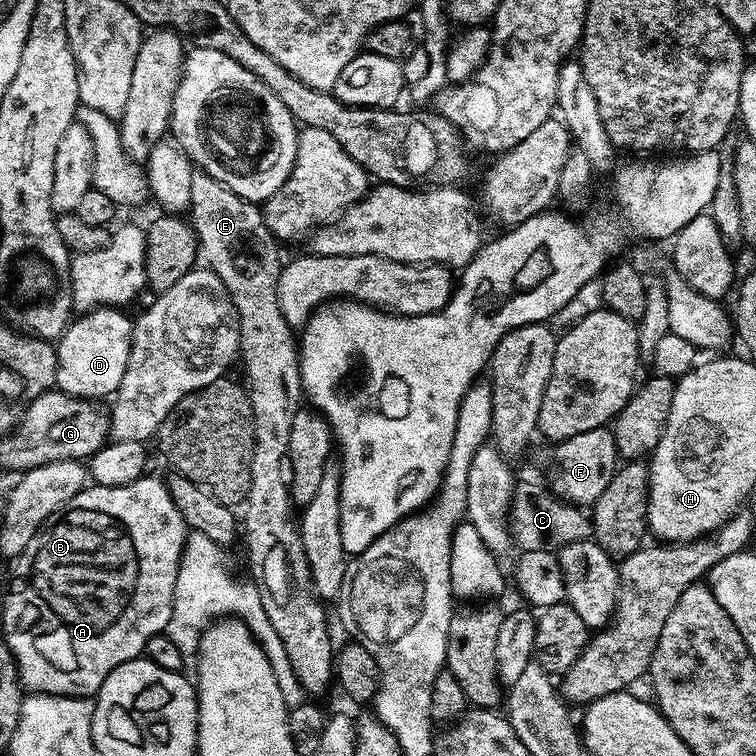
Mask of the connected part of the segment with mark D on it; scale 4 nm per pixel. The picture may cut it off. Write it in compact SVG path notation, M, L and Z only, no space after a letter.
M101 306L77 315L69 323L61 334L59 340L55 341L57 354L57 378L55 387L61 392L86 398L87 400L103 401L104 396L111 397L122 382L122 374L126 374L126 362L130 362L130 346L132 345L133 317L127 316L127 311L116 306Z

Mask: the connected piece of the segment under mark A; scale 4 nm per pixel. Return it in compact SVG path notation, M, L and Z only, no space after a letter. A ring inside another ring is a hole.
M145 474L137 478L136 481L130 482L128 485L120 486L102 486L96 484L95 486L86 486L78 493L74 498L70 498L70 502L63 504L57 512L49 518L52 524L96 524L96 538L102 538L102 546L98 546L100 554L100 560L104 562L98 562L100 566L104 566L102 570L106 572L98 572L92 576L92 572L86 572L78 578L86 578L86 582L90 582L90 588L84 588L86 592L90 592L88 596L98 596L102 600L82 600L82 602L74 602L74 604L68 604L66 600L66 606L64 608L52 608L48 606L48 600L42 596L42 592L34 592L32 588L24 586L24 575L19 566L12 568L12 585L9 586L9 596L4 600L4 632L2 632L2 639L8 644L8 649L12 651L13 658L16 659L16 673L20 676L20 683L29 693L37 694L39 692L46 692L50 696L82 696L85 698L95 697L96 693L100 691L102 682L106 682L106 678L111 672L118 666L122 666L128 660L135 660L147 649L150 638L161 635L167 629L170 622L170 610L172 609L172 599L174 598L174 586L176 585L176 579L178 578L178 570L180 569L180 559L184 553L184 544L188 540L189 527L184 523L183 516L178 510L178 506L171 498L171 494L168 492L167 483L163 479L159 480L156 476L151 474ZM92 578L110 578L110 580L104 580L104 582L116 582L116 584L92 584L92 582L98 582L98 580L92 580Z

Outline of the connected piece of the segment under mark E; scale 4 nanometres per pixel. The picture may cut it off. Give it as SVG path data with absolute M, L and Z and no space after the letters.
M199 170L192 174L188 212L190 225L199 245L199 255L203 263L214 274L218 274L218 278L222 278L232 305L240 316L240 351L242 364L244 360L244 372L248 375L246 387L252 407L256 443L254 459L250 462L250 490L242 508L242 542L244 540L248 546L248 564L252 567L253 576L251 579L260 595L262 610L266 610L266 618L270 618L270 626L274 626L278 638L282 638L296 681L302 685L305 693L320 692L334 680L334 648L332 650L332 636L328 633L328 616L324 613L324 604L313 588L306 546L300 537L298 512L292 502L290 426L294 426L294 414L298 414L302 407L304 387L300 381L298 340L295 335L292 337L293 327L286 322L278 302L281 245L266 226L264 213L257 205L234 194L234 190Z

